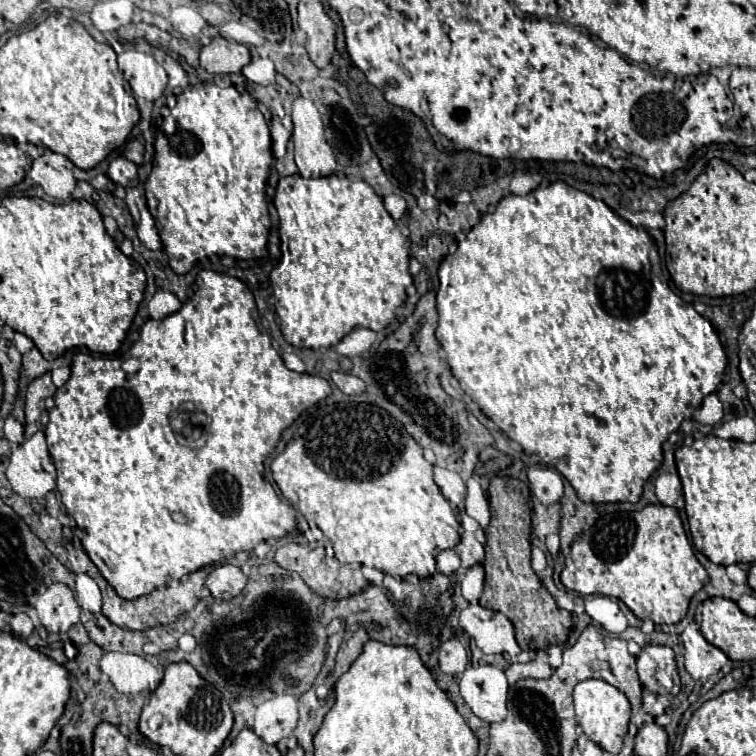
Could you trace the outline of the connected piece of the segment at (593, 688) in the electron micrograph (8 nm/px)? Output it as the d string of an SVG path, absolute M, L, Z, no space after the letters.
M586 679L574 687L574 705L576 705L576 719L584 735L594 743L598 743L604 751L618 753L622 749L622 739L628 731L630 721L628 697L614 685L606 683L604 679Z

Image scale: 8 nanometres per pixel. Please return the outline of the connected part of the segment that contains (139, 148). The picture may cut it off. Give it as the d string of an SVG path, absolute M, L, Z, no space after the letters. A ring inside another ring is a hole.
M130 139L124 147L124 157L136 165L142 165L144 161L144 145L138 139Z

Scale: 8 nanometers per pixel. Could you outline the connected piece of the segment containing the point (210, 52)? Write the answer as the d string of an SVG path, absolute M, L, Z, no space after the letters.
M214 37L200 51L200 65L208 73L240 73L250 59L250 49L246 45L224 37Z

